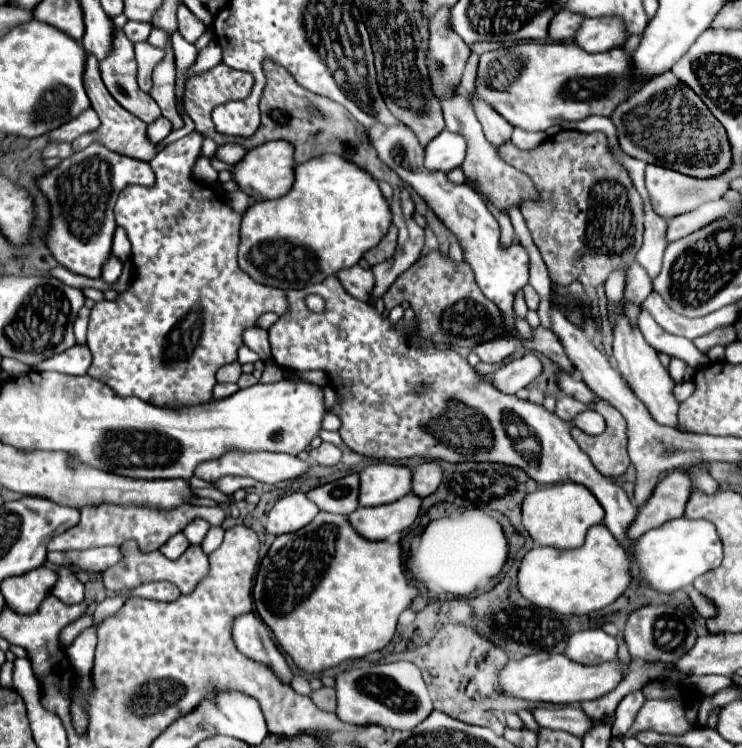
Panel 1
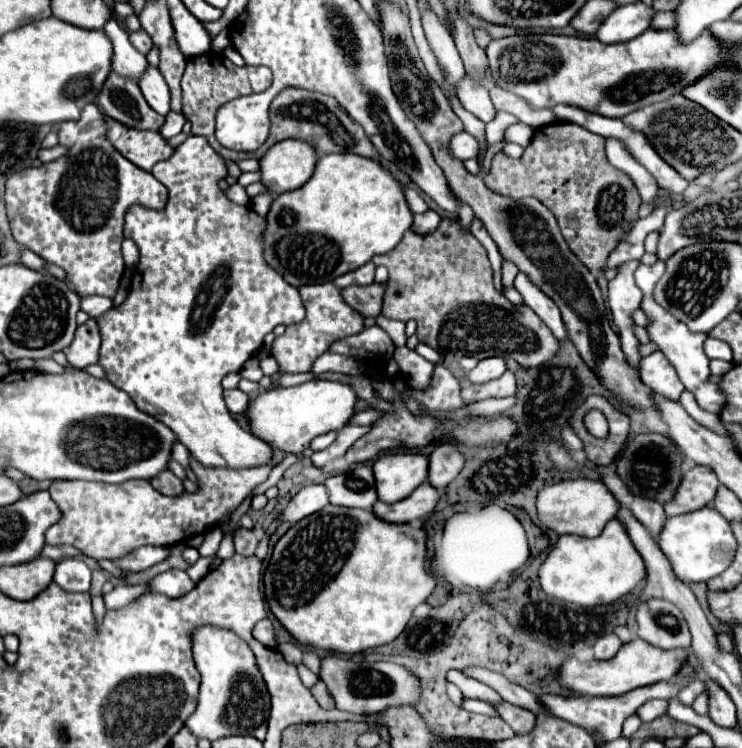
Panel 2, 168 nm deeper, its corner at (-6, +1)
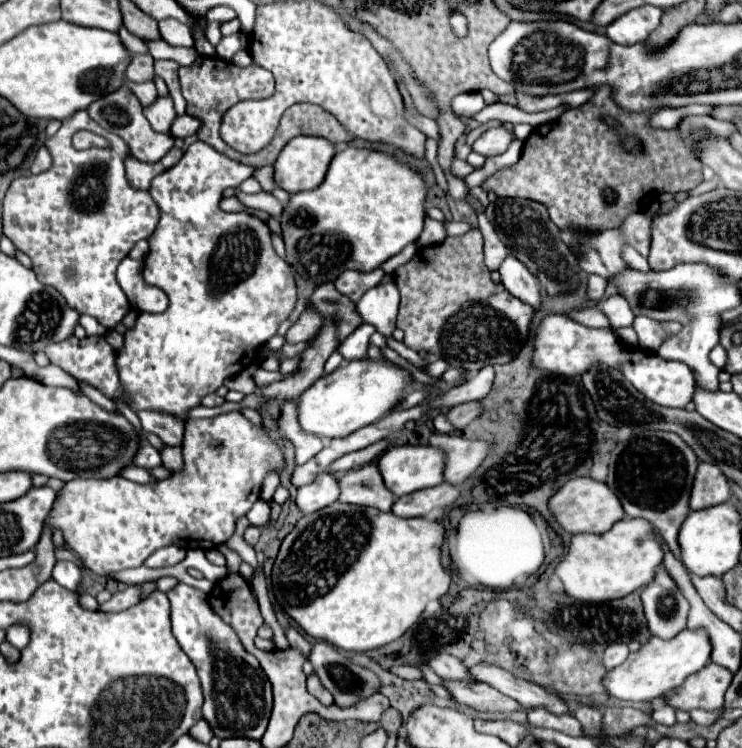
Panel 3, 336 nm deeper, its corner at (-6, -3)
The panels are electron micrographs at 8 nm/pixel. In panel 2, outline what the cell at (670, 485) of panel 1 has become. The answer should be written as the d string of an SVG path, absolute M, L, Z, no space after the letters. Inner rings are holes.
M694 466L684 476L670 502L664 502L666 518L688 514L708 506L714 500L716 488L720 486L714 470L708 466Z

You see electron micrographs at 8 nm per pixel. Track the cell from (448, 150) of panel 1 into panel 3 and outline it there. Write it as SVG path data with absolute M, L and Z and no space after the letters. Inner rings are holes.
M498 126L498 128L490 128L486 130L476 142L474 142L474 150L484 154L484 156L496 156L496 154L502 154L510 142L514 140L514 136L510 134L510 130L506 130L504 126Z

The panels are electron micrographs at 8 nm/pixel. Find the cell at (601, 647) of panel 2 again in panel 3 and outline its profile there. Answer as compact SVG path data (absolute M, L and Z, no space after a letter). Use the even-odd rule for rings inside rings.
M610 644L610 646L604 650L604 666L606 666L608 670L620 666L626 658L628 658L628 646L626 646L626 644Z

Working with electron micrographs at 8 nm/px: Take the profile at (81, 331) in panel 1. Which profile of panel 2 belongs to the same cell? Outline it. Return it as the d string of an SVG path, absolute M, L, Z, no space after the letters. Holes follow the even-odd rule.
M90 318L86 324L78 326L74 342L64 350L64 354L74 368L84 368L88 364L98 362L98 350L100 350L100 332L96 322Z

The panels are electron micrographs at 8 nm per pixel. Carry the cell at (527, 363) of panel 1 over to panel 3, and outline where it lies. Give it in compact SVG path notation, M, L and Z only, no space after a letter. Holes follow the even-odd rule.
M466 402L466 404L454 406L452 410L448 410L448 414L450 414L450 424L454 426L454 430L464 430L474 418L482 414L482 406L480 402Z

